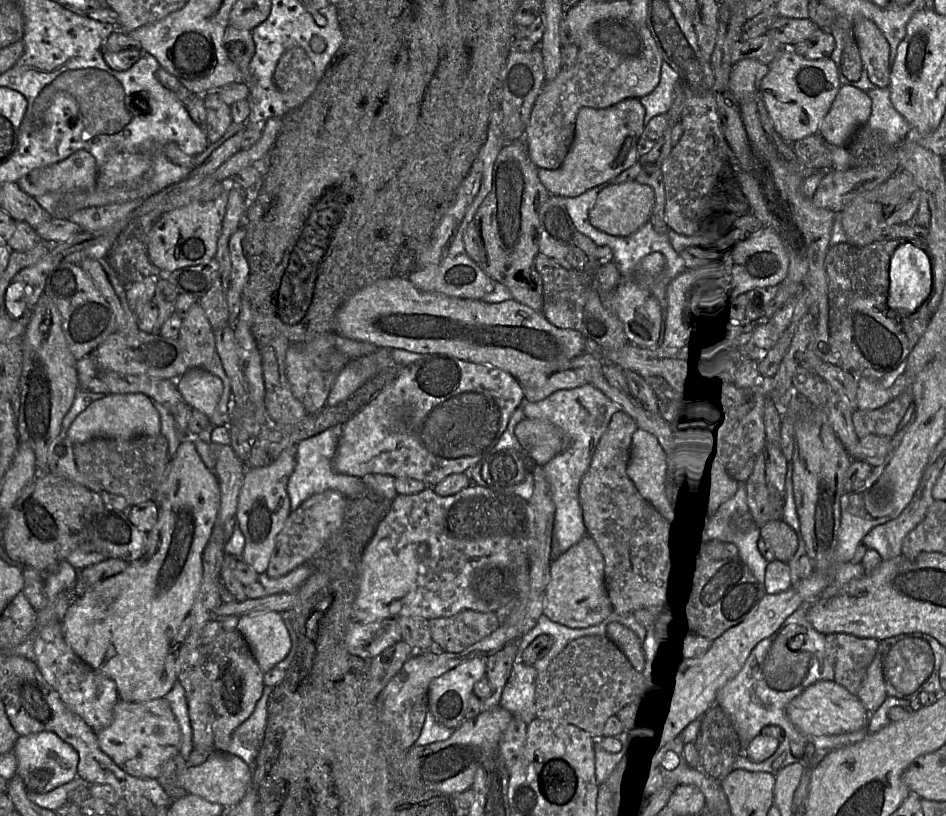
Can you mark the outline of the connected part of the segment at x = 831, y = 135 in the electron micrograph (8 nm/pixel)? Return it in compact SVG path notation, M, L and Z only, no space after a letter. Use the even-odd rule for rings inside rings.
M841 86L819 133L831 145L846 147L856 131L867 124L872 113L872 101L866 91Z

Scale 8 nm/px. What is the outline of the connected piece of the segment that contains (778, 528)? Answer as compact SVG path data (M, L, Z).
M782 520L769 521L759 531L775 558L787 564L798 549L798 536L795 531Z

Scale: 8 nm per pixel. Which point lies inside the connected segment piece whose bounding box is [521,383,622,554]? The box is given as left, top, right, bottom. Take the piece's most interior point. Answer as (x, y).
(583, 413)

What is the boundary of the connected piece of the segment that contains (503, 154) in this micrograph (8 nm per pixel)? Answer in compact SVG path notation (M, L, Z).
M524 138L508 141L495 160L492 188L474 215L481 241L482 270L506 286L512 300L539 312L543 309L543 283L534 260L539 253L539 210L549 195L538 177L538 167L529 157Z

